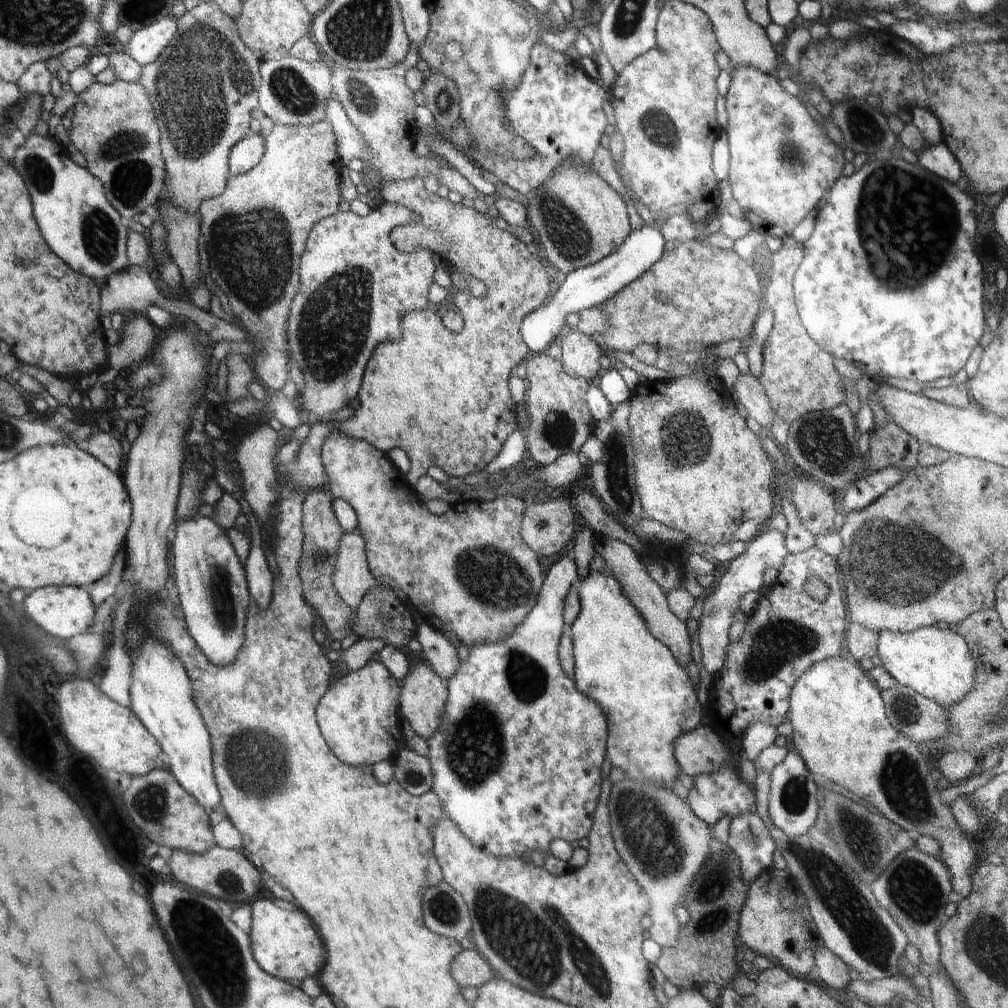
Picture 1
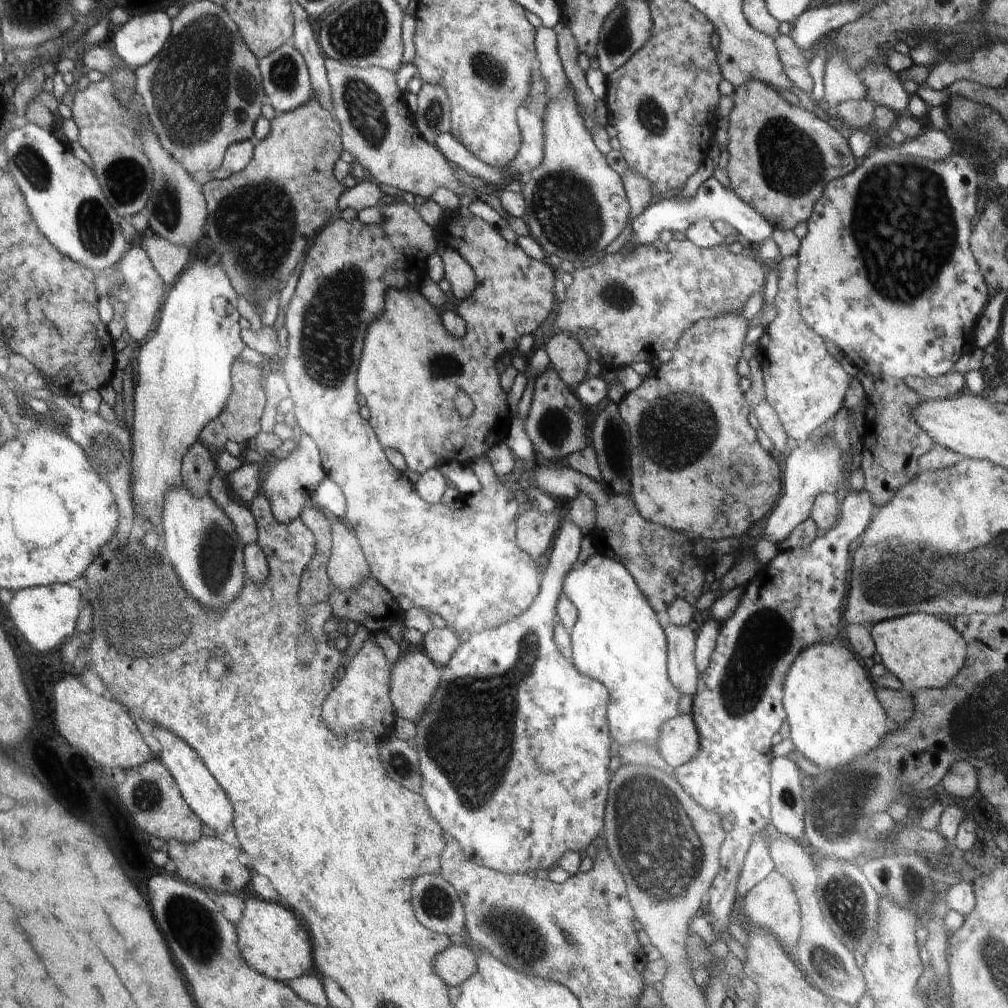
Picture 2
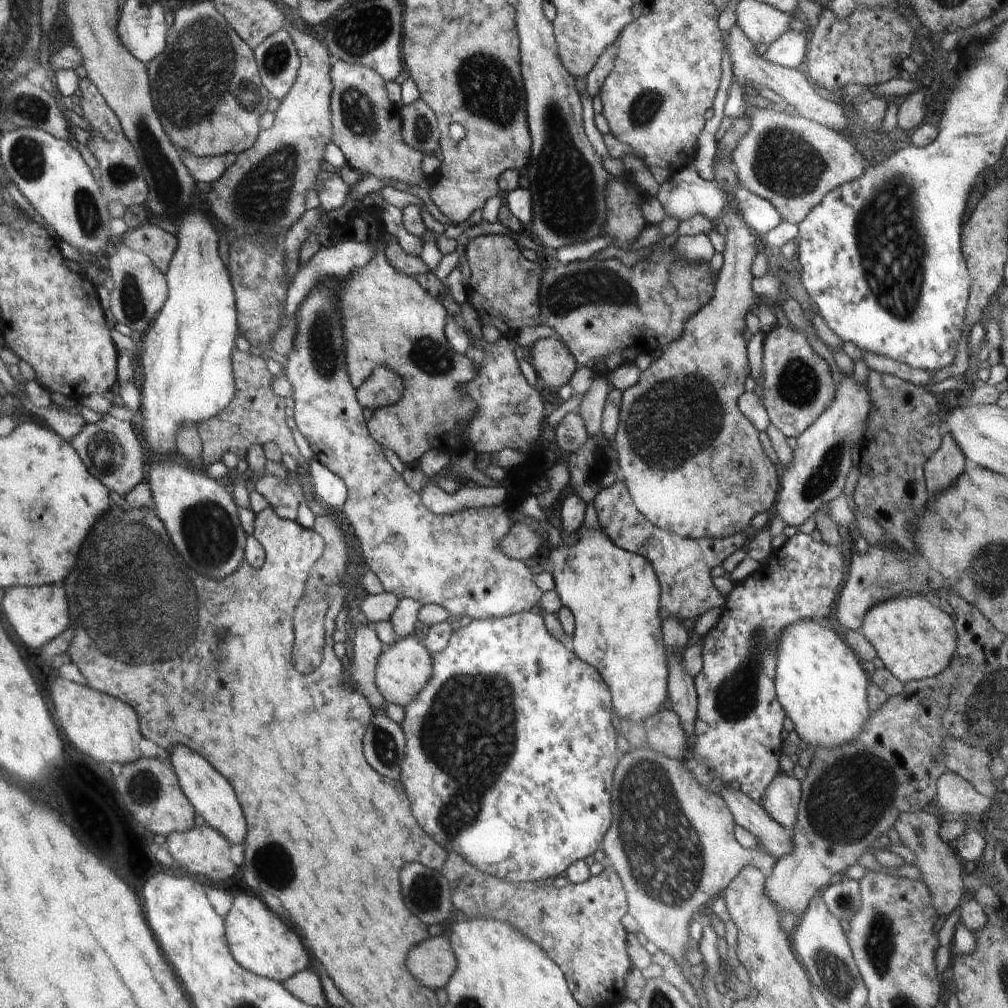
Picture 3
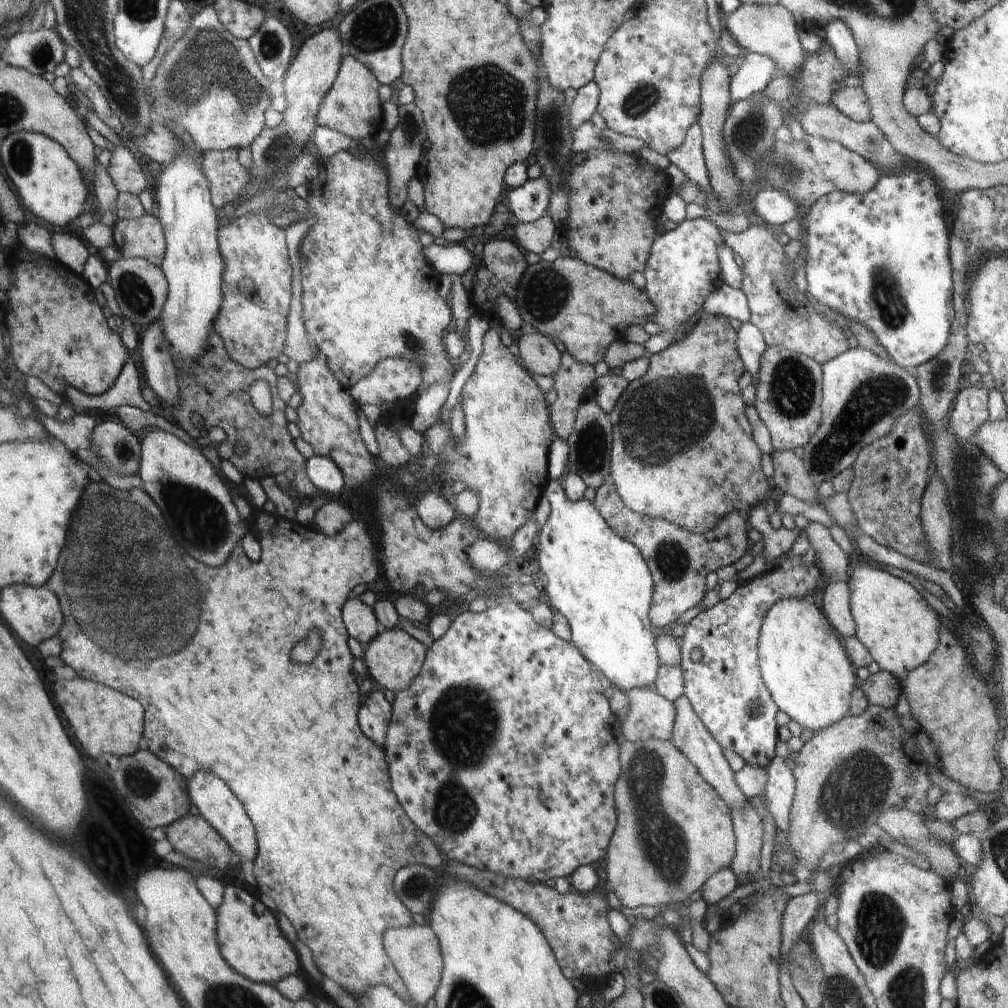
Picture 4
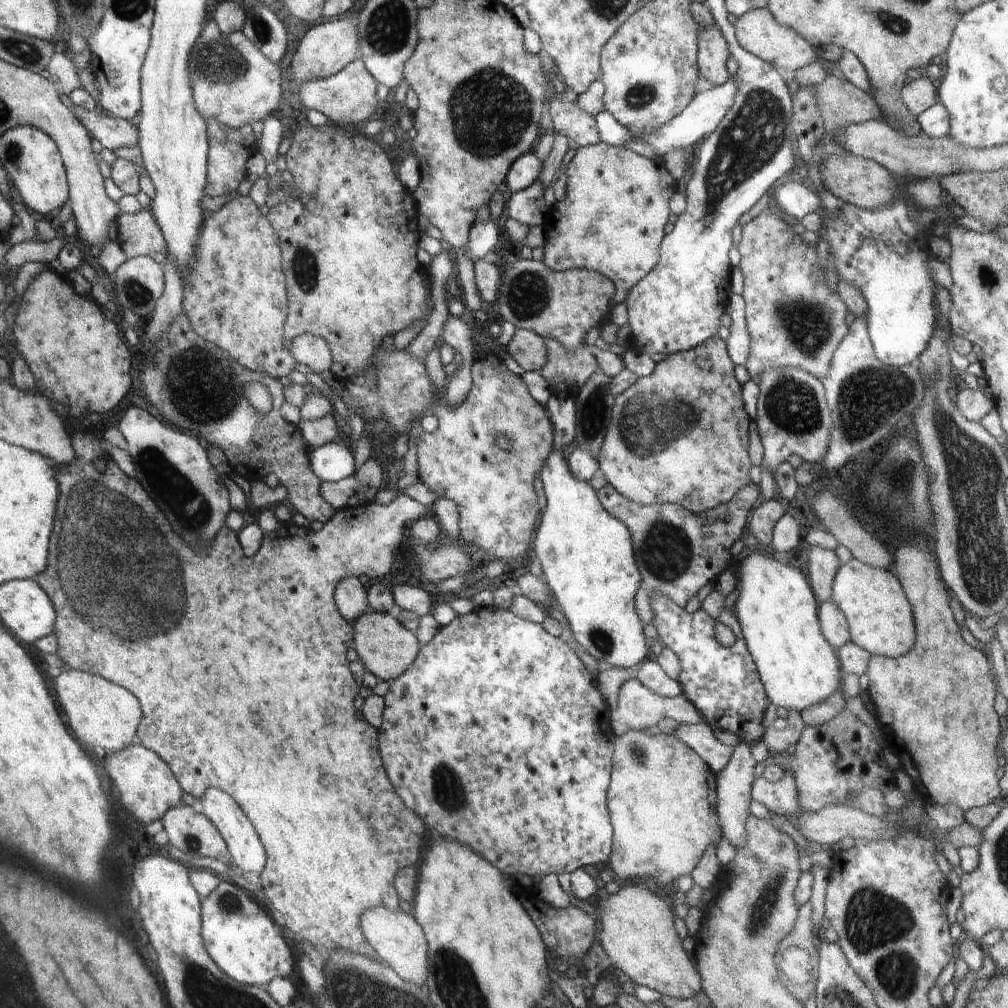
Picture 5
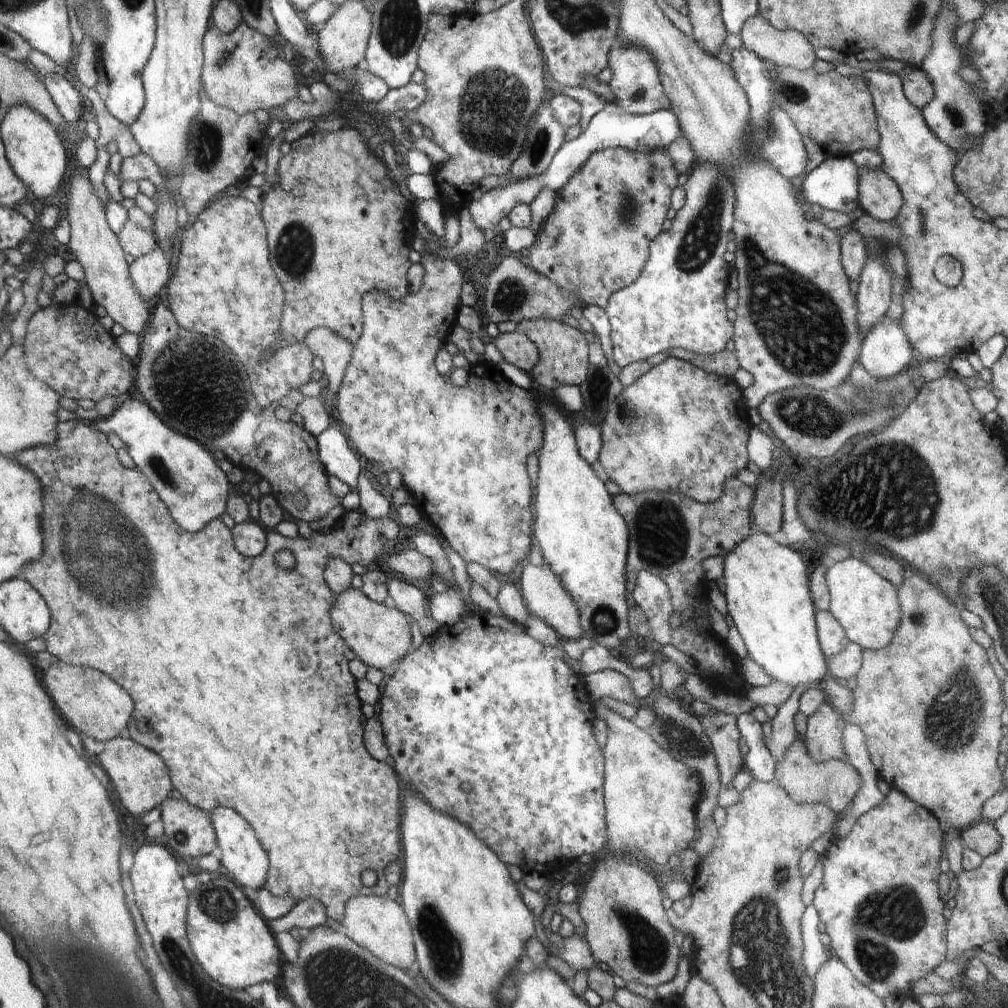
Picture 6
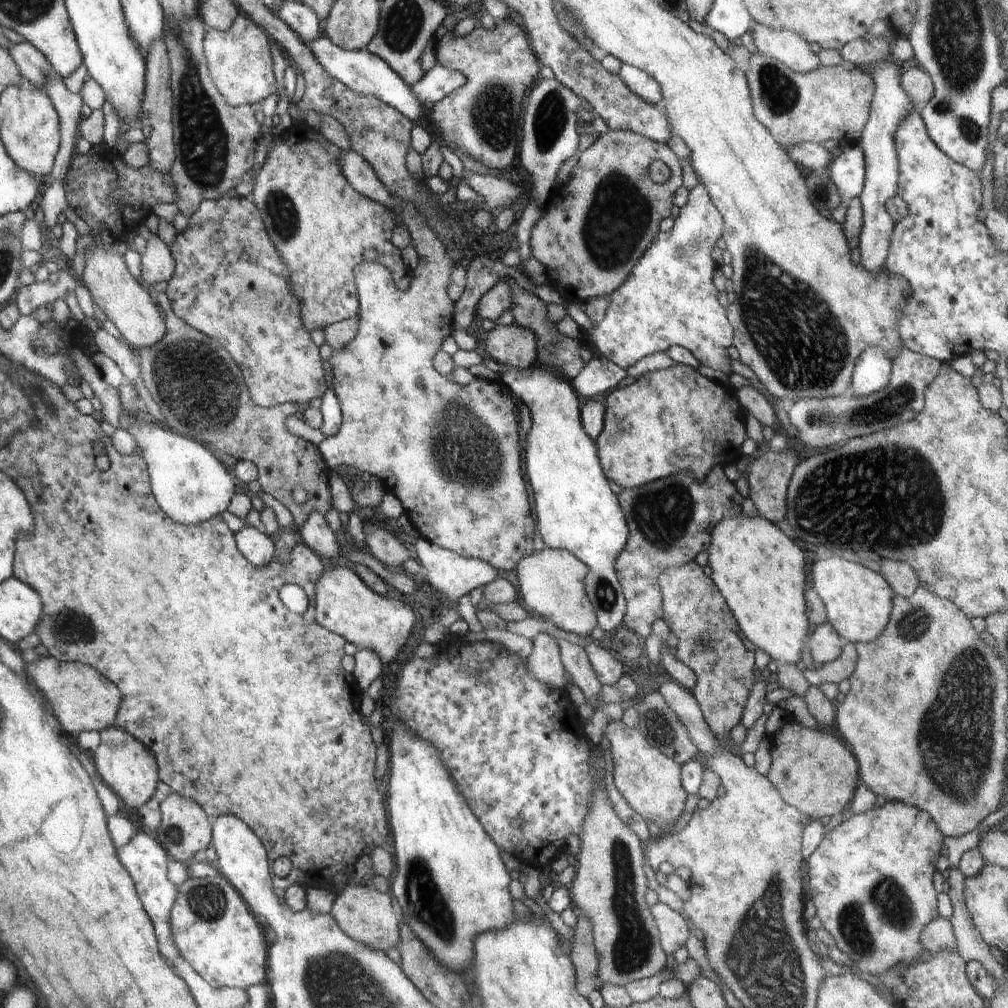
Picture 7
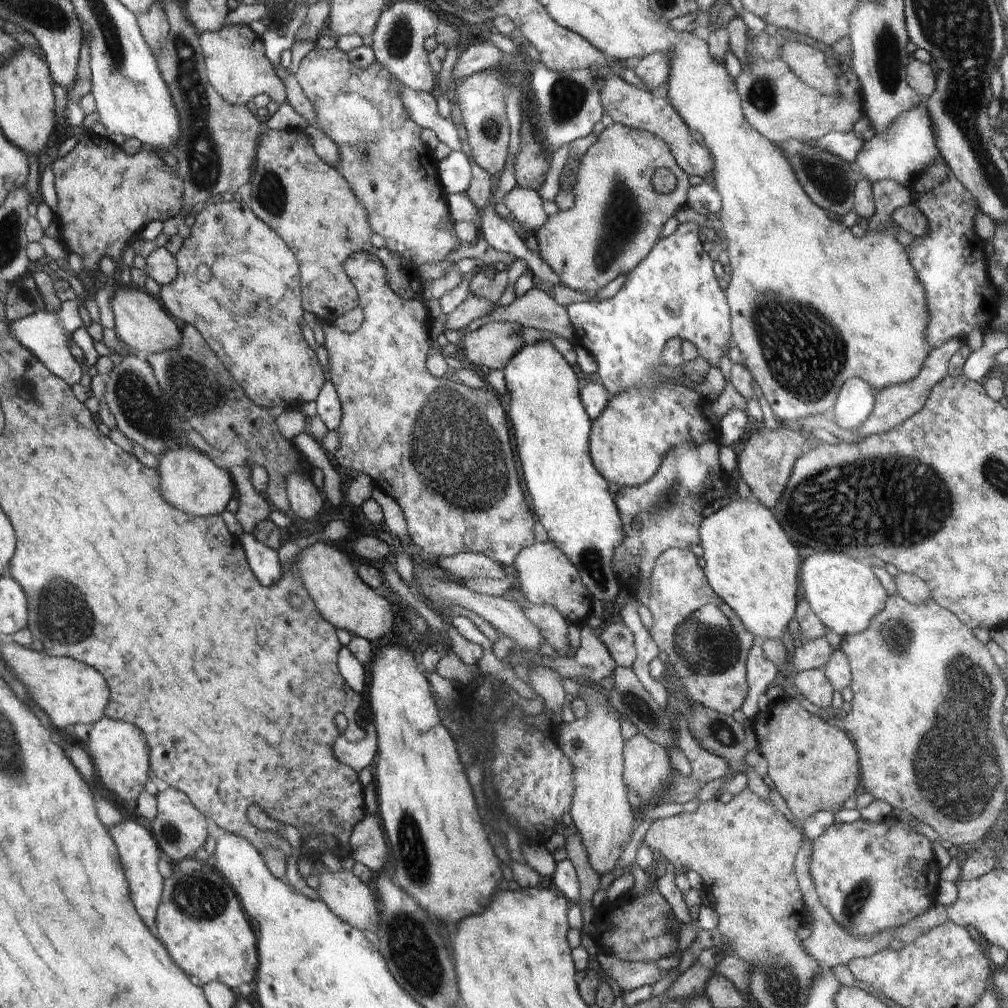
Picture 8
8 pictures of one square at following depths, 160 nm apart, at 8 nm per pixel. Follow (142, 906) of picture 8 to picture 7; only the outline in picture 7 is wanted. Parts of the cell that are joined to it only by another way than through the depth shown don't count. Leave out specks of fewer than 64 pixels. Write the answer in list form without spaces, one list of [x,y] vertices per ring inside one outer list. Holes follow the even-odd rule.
[[[138,832],[124,848],[120,848],[120,862],[124,862],[128,870],[132,870],[132,878],[136,878],[136,886],[140,886],[140,898],[144,898],[144,906],[148,906],[148,914],[152,914],[152,922],[156,922],[156,934],[160,934],[160,954],[164,954],[164,958],[172,962],[176,960],[179,952],[177,946],[174,946],[173,934],[170,932],[171,910],[177,898],[176,885],[172,884],[166,876],[168,856],[160,845],[154,838]]]

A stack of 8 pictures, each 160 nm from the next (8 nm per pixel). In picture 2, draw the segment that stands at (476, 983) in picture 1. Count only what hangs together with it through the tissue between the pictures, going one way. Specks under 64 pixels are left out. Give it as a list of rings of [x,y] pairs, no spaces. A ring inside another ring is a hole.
[[[470,944],[466,946],[450,946],[446,952],[440,952],[436,956],[436,974],[448,984],[448,986],[460,986],[464,980],[468,980],[474,972],[477,972],[477,952]]]

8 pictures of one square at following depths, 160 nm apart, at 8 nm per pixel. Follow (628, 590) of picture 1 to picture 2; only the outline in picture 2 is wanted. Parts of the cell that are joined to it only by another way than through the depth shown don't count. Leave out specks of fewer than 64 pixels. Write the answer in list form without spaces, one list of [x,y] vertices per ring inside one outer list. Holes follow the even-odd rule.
[[[667,613],[656,614],[667,638],[668,674],[684,695],[694,695],[699,681],[695,663],[695,632],[688,625],[675,625]]]

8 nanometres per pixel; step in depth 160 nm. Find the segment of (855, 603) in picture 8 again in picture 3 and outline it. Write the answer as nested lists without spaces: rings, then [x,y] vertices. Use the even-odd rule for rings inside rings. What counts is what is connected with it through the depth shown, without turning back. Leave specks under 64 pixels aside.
[[[922,595],[892,599],[873,606],[860,630],[878,650],[880,660],[899,681],[919,681],[940,674],[952,660],[957,634],[952,617]]]

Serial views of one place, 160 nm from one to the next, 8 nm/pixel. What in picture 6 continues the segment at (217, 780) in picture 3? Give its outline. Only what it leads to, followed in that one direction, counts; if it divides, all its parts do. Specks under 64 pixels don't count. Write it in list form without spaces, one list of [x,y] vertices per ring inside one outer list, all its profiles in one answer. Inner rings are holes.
[[[216,806],[216,810],[212,809],[210,814],[219,843],[218,857],[226,875],[232,877],[234,883],[250,890],[250,893],[263,888],[268,872],[268,856],[262,850],[252,826],[238,812],[226,806]]]

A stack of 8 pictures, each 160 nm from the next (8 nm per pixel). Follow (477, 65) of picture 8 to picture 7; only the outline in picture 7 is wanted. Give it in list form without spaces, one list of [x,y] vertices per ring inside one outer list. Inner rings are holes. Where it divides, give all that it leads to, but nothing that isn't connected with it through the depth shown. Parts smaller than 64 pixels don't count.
[[[436,63],[428,72],[423,74],[420,81],[415,82],[409,89],[416,100],[424,106],[433,104],[444,98],[446,93],[462,86],[464,78],[456,70]]]

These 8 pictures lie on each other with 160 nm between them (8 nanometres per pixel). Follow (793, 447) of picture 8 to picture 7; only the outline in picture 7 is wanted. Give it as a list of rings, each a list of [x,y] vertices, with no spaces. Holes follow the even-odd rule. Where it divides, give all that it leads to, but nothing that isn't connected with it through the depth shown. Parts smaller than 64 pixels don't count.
[[[765,446],[752,457],[744,474],[749,484],[749,495],[747,497],[752,500],[762,518],[779,527],[786,523],[787,488],[793,470],[798,465],[797,455],[798,452],[788,448],[786,453],[776,453]]]

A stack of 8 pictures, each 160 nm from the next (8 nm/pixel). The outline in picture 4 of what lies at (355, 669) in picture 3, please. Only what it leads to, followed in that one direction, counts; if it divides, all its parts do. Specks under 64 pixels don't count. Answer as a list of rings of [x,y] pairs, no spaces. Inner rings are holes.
[[[348,598],[342,609],[342,616],[347,633],[358,642],[369,644],[379,636],[381,627],[373,608],[362,603],[359,598]]]

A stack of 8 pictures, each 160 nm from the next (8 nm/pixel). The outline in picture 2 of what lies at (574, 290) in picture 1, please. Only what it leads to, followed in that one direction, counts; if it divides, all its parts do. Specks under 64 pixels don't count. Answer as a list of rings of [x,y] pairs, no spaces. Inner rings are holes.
[[[713,175],[701,184],[694,198],[676,201],[676,197],[656,199],[648,208],[636,216],[631,223],[632,235],[629,241],[632,244],[624,245],[619,252],[630,255],[639,246],[652,245],[656,241],[660,241],[660,233],[663,230],[670,230],[672,233],[680,231],[682,234],[690,224],[700,219],[708,219],[712,222],[721,220],[730,223],[736,230],[739,230],[741,239],[744,240],[745,244],[752,248],[759,246],[773,233],[774,228],[764,218],[764,215],[745,203],[732,189],[726,190]]]

